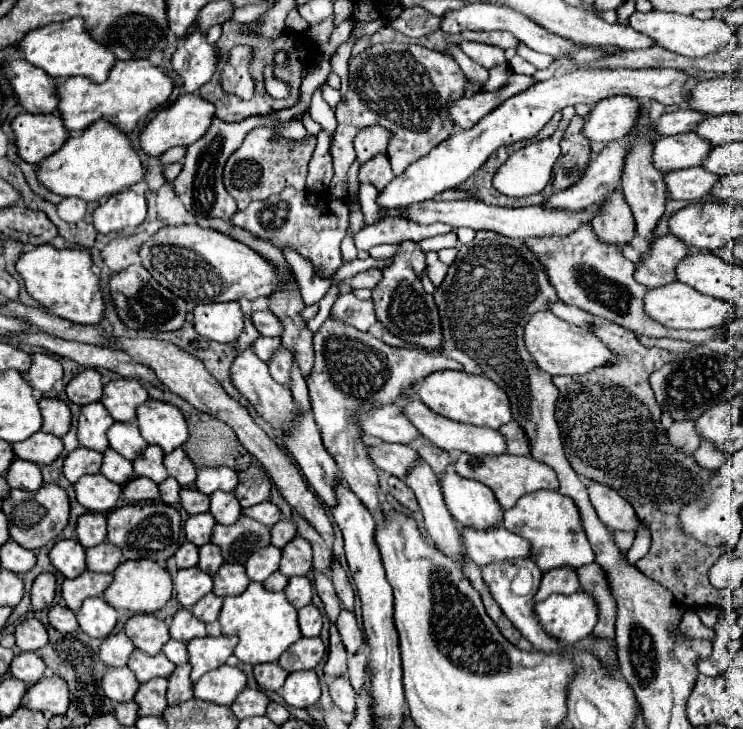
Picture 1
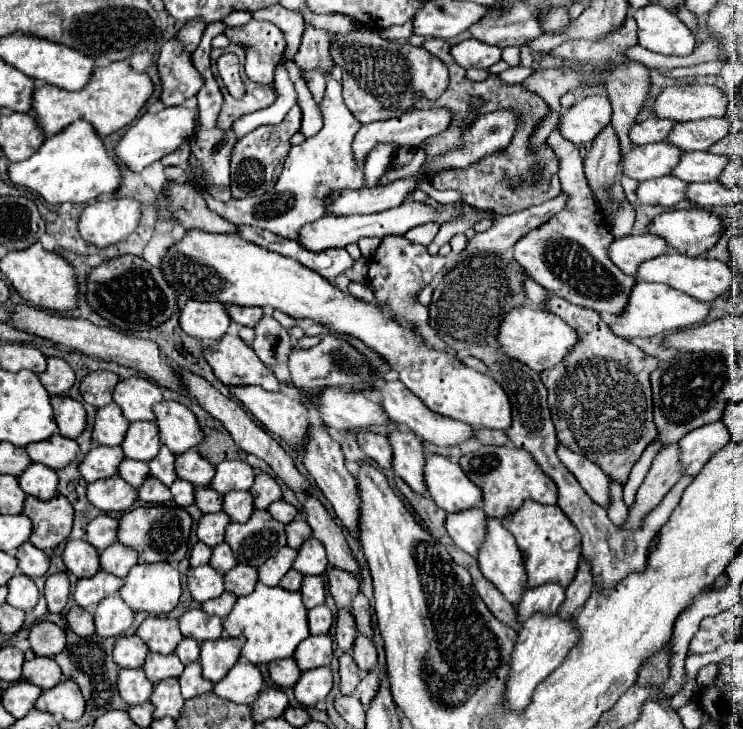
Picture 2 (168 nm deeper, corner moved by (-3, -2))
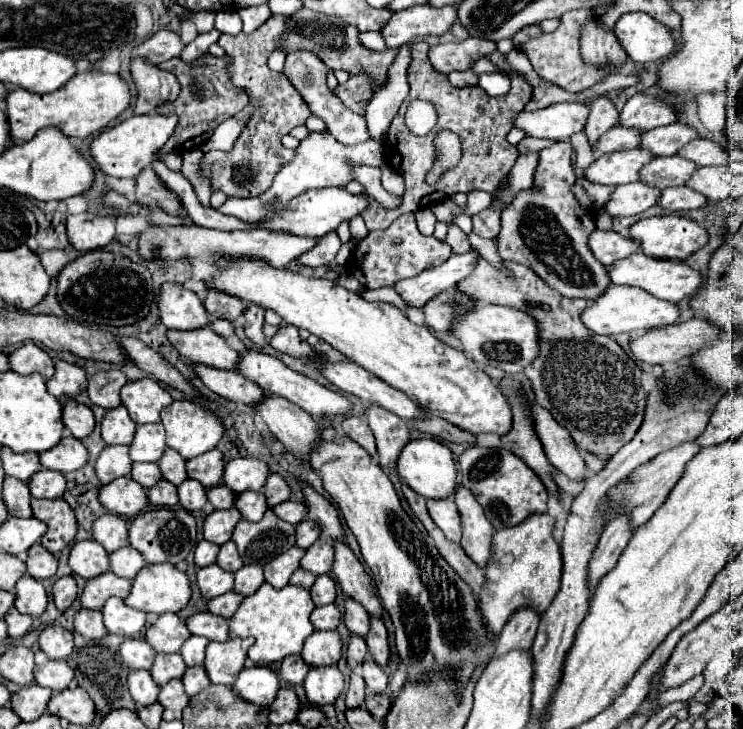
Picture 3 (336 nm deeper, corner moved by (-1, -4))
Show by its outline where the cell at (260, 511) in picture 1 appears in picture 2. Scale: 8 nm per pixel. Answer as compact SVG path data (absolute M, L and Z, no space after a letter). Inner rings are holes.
M285 500L273 502L267 510L271 512L271 516L273 516L275 520L279 520L279 522L283 522L283 524L289 524L289 522L297 516L297 508L295 508L293 504L285 502Z

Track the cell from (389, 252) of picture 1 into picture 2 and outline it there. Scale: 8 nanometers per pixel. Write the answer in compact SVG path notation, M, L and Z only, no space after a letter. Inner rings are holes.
M361 238L357 244L359 244L359 248L361 248L361 254L363 254L365 258L369 258L369 256L375 254L375 248L379 246L379 240L377 240L377 238Z

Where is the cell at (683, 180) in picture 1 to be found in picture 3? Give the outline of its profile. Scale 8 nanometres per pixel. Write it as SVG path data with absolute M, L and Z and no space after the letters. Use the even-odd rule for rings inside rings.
M635 182L629 186L617 186L605 208L611 216L635 216L655 206L659 196L661 190L643 182Z

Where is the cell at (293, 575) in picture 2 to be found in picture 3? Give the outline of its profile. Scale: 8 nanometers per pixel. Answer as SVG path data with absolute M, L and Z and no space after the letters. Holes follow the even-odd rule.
M297 568L297 570L293 572L291 580L289 580L289 584L293 584L293 586L301 586L301 588L311 588L313 582L315 582L315 574L311 574L311 572L303 570L303 568Z

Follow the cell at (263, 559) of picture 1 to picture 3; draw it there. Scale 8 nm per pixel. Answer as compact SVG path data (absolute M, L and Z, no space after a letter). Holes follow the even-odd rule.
M293 546L291 550L287 550L285 554L273 558L267 566L265 566L265 582L269 582L275 588L283 588L289 584L291 574L299 568L299 560L303 558L305 550Z

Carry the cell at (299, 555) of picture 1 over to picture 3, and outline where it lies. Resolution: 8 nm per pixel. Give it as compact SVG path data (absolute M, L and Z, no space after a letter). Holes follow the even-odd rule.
M317 540L313 546L305 550L301 560L301 568L313 572L315 576L327 574L333 564L333 546L327 540Z

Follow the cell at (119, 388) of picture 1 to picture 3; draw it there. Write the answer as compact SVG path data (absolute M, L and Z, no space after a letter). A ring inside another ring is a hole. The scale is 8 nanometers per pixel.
M153 378L127 382L121 388L121 404L129 410L135 424L159 422L159 412L171 402L169 392L163 390Z

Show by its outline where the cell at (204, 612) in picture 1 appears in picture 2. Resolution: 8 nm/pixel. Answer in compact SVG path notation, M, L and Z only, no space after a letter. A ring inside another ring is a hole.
M223 592L219 598L213 598L213 600L207 600L203 604L203 610L209 614L209 616L219 616L219 618L225 618L231 610L233 610L233 604L235 604L235 594L233 592Z

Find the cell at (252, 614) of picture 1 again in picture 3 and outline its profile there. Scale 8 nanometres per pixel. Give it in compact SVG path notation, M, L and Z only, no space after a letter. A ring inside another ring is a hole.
M263 582L253 596L243 598L241 606L229 620L229 634L233 638L253 636L255 644L249 648L249 658L255 664L271 664L279 662L285 656L299 654L307 636L313 634L313 624L309 622L309 614L315 608L309 590L297 586L285 586L281 590Z

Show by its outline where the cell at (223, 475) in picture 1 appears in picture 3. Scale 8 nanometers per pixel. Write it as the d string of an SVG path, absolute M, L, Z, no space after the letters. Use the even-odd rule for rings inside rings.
M237 458L229 460L225 464L223 484L229 486L235 494L241 494L245 490L259 492L265 484L265 478L269 476L269 468L263 460L257 458Z

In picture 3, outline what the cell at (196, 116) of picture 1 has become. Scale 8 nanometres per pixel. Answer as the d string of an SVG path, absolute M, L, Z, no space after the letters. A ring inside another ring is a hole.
M151 114L151 116L131 116L125 122L107 128L91 144L91 156L99 168L111 178L135 178L145 166L151 166L155 154L163 148L177 126L179 118L175 114Z

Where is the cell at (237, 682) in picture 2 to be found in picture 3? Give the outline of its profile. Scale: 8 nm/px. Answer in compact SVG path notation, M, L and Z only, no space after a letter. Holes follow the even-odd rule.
M245 666L233 684L233 692L241 700L263 708L273 702L277 690L279 676L267 666Z

